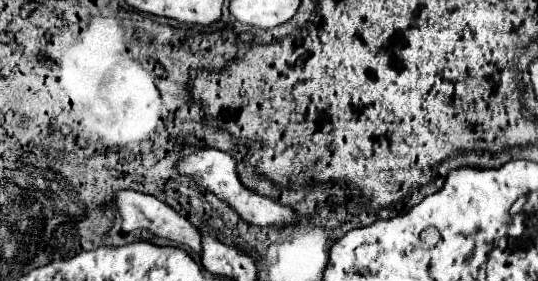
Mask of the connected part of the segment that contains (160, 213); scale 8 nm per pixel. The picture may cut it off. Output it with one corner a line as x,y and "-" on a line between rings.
123,190
123,194
115,196
115,202
117,202
117,208
123,216
123,230
125,232
145,228
145,230
149,230
149,232
153,232
161,238
167,238
167,240
173,240
173,242
179,242
179,244
187,244
195,252
203,252
203,246
201,246
203,240
201,240
201,232
197,230
197,226
193,226
187,218
177,214
167,202
163,202
155,196
149,196
149,194
133,192
133,190

